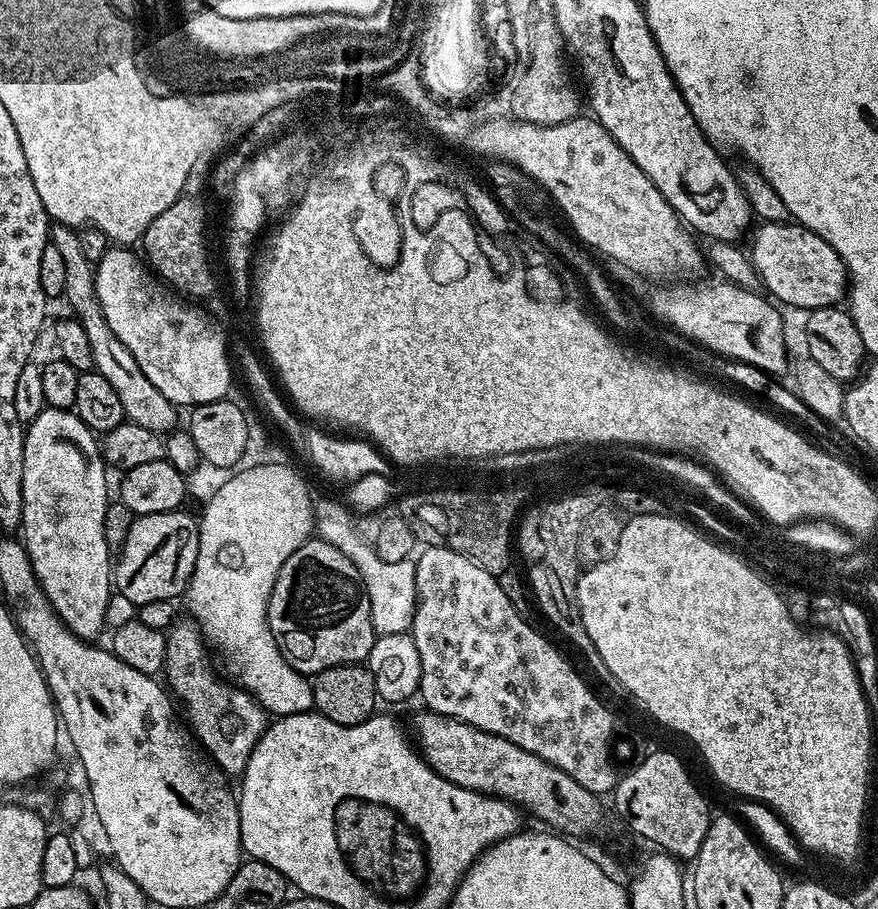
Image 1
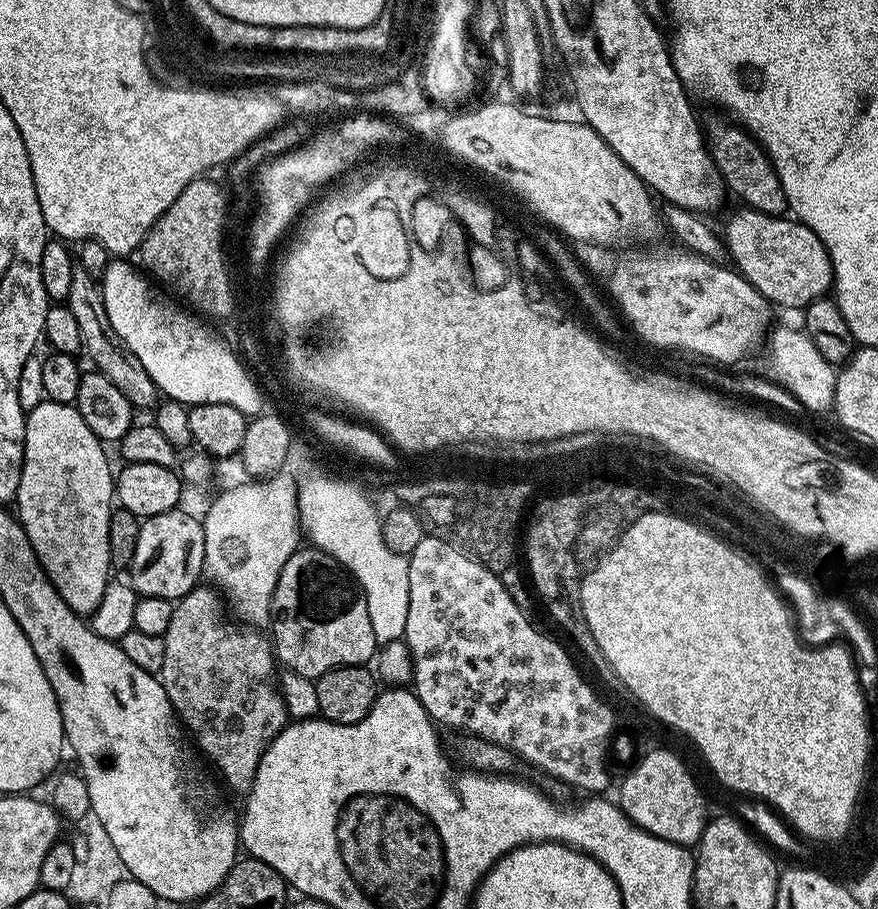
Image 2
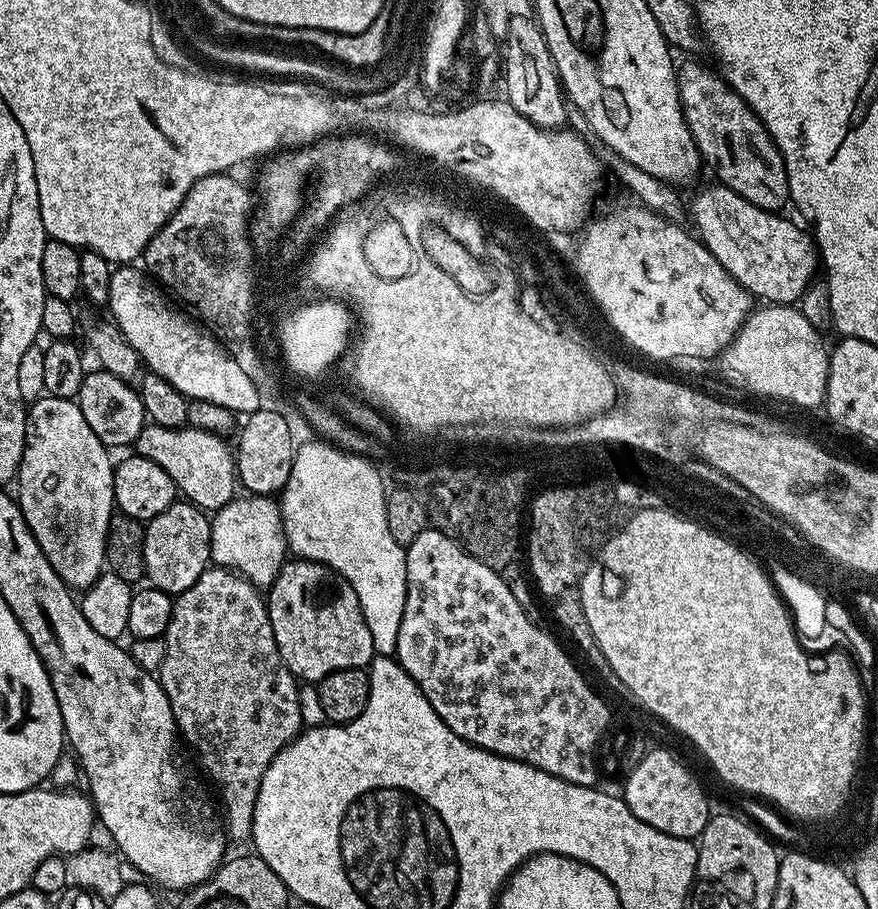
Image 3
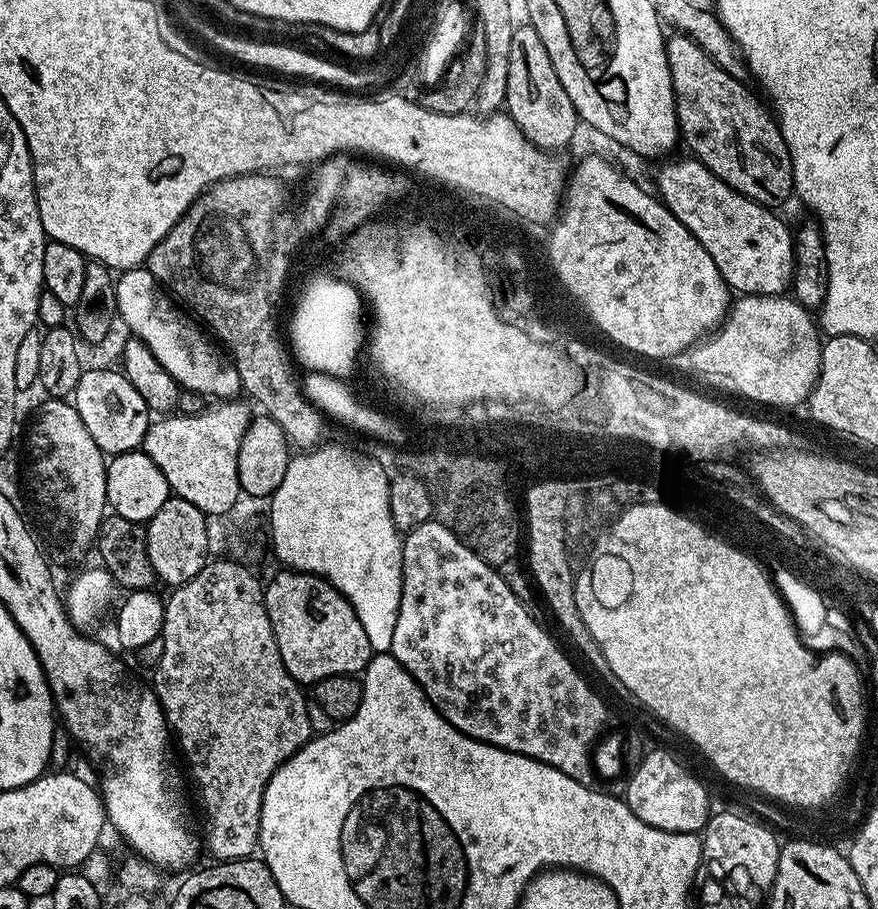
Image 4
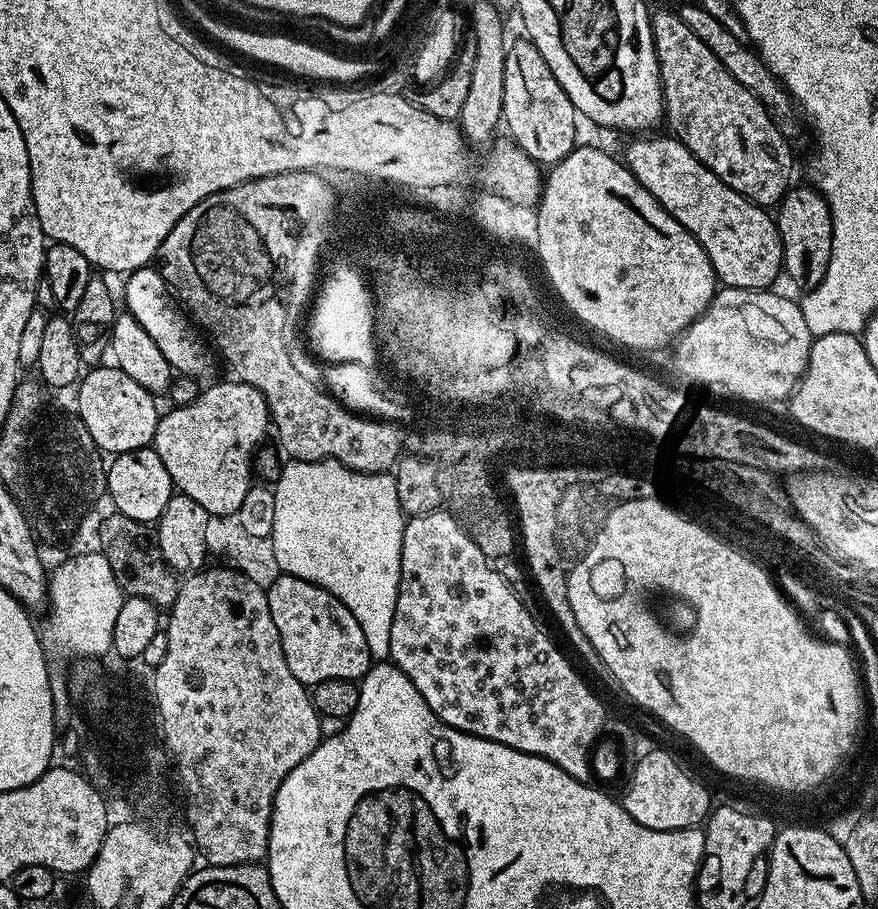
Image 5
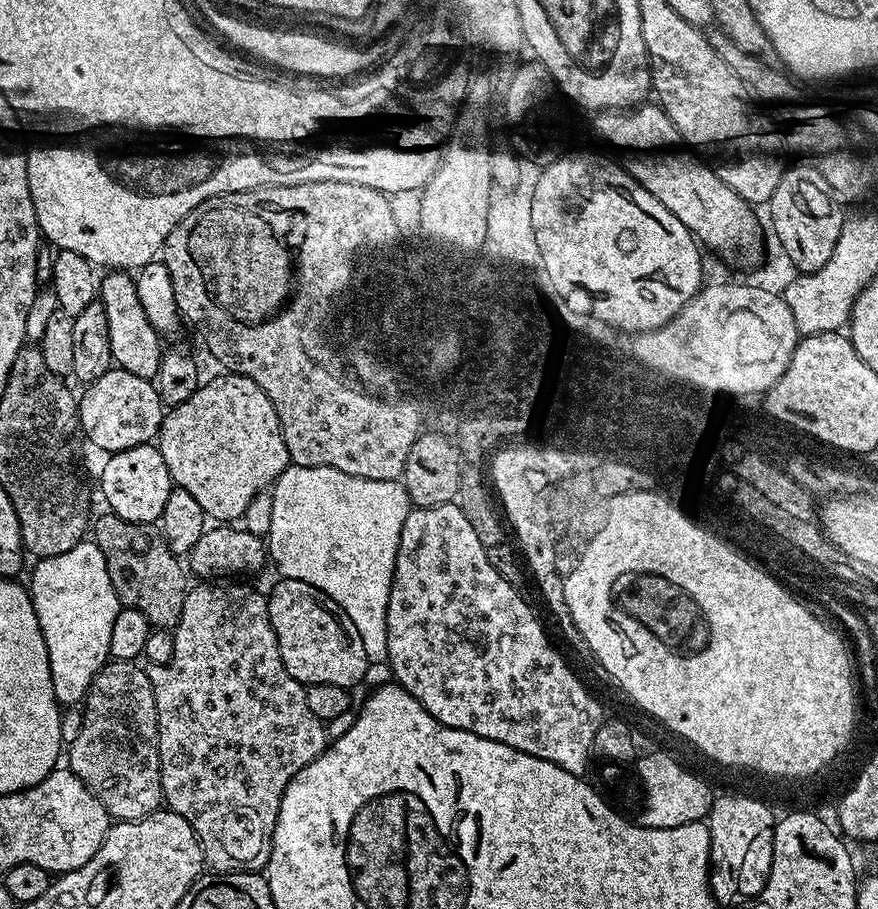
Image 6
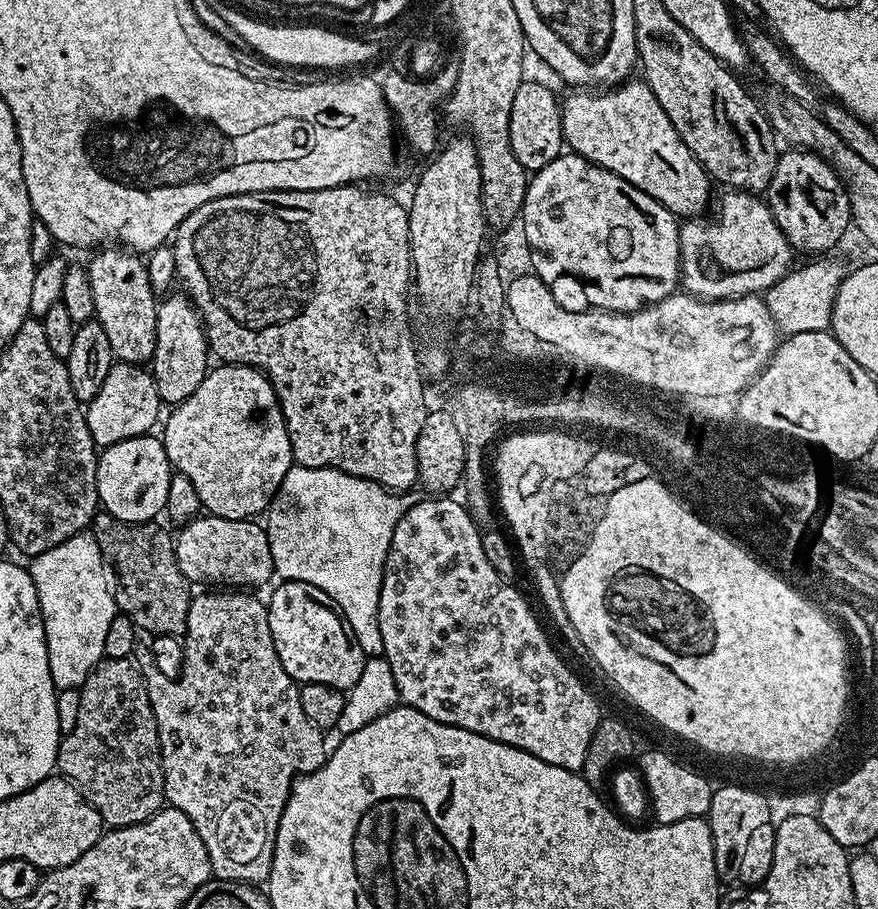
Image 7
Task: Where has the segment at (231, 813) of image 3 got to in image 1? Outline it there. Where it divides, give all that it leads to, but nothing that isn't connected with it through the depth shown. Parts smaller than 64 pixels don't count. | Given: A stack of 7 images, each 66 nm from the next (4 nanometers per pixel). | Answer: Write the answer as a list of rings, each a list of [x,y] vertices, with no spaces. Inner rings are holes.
[[[180,626],[173,627],[170,632],[171,647],[180,656],[184,656],[184,664],[180,664],[172,673],[167,673],[167,683],[176,690],[175,695],[184,699],[188,707],[188,716],[192,719],[191,731],[197,741],[206,749],[209,756],[219,765],[221,772],[236,778],[243,773],[246,762],[256,745],[254,734],[259,734],[270,723],[269,713],[255,698],[243,688],[223,684],[212,673],[208,660],[204,657],[205,645],[195,631],[183,632]]]

